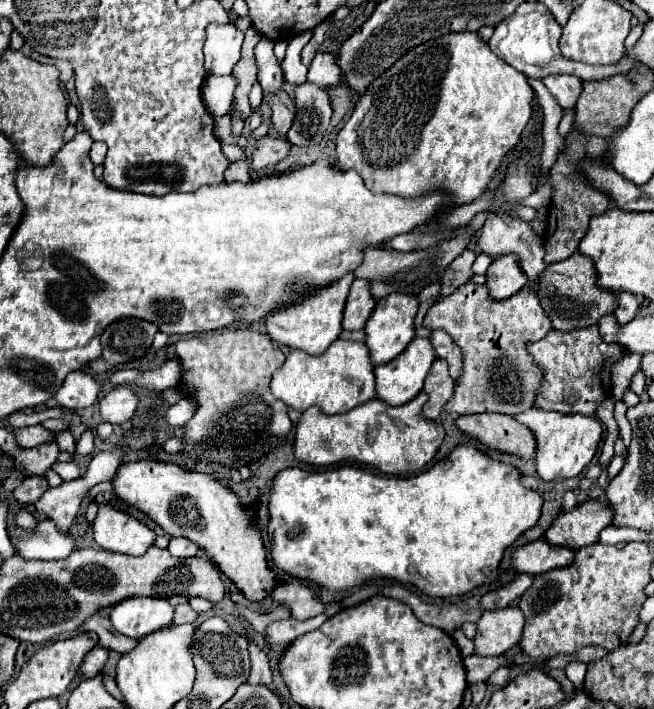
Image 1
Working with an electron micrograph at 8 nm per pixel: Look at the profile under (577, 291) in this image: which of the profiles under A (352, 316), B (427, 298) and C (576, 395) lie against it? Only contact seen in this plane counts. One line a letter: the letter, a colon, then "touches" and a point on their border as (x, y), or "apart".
A: apart
B: apart
C: touches (574, 329)

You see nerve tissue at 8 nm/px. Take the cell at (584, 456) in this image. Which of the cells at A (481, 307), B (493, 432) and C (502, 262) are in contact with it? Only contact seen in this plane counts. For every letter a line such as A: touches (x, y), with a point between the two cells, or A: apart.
A: touches (525, 410)
B: touches (531, 431)
C: apart

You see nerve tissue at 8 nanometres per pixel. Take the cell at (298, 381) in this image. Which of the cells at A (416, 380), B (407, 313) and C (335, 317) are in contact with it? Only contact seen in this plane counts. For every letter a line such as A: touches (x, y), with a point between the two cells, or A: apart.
A: touches (375, 381)
B: touches (369, 351)
C: touches (315, 354)

